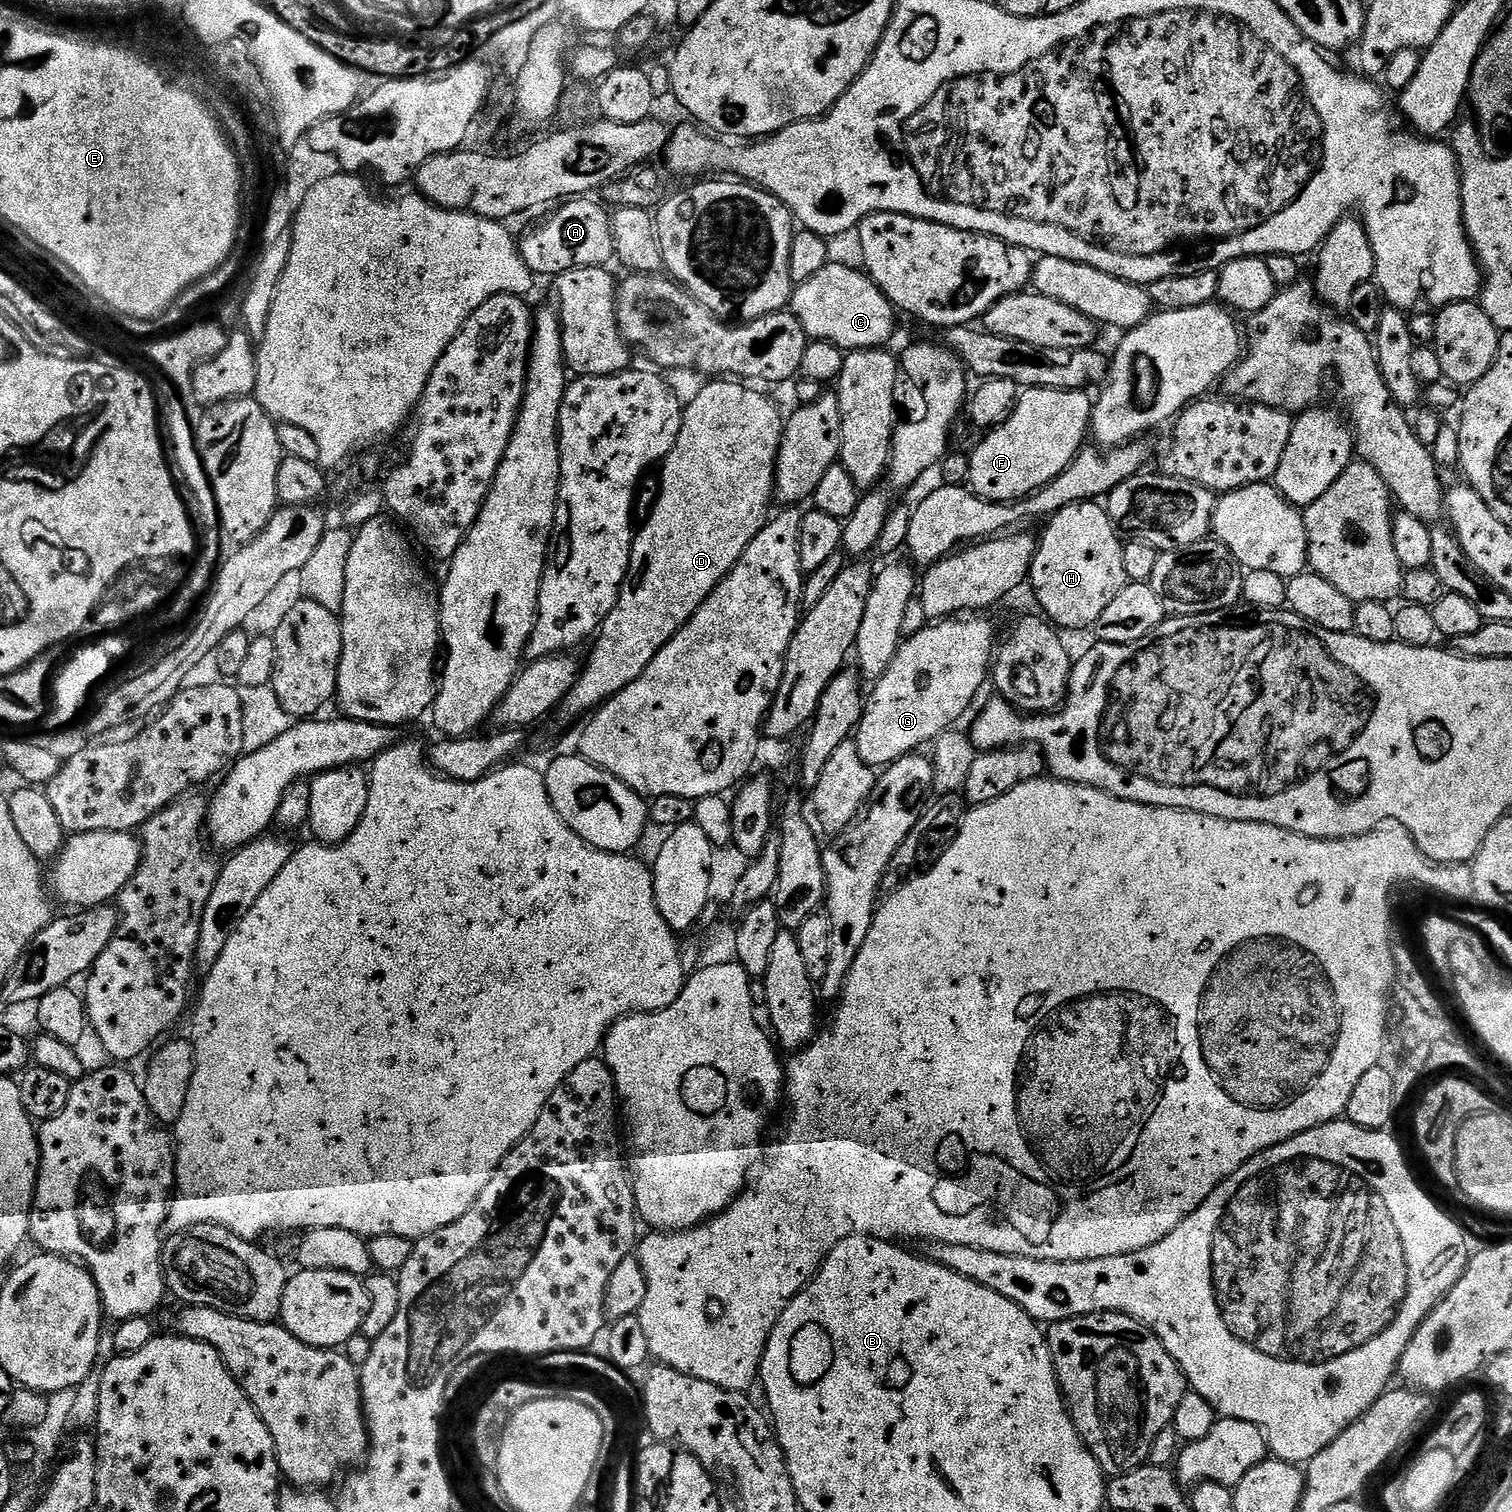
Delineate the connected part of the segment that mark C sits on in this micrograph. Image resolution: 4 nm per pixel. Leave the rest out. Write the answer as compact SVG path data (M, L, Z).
M829 262L810 282L795 285L790 310L802 322L804 335L809 341L824 340L841 350L883 349L896 332L897 309L888 301L888 295L878 287L872 277L858 268L847 268Z

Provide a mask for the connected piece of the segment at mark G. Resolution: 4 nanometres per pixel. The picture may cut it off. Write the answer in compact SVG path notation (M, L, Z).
M949 618L929 623L921 632L907 637L901 643L894 662L886 674L875 681L876 688L867 697L864 716L854 733L856 752L874 770L883 769L904 756L913 755L923 744L931 745L953 727L955 720L964 716L964 711L972 704L972 699L980 692L984 680L989 679L994 663L994 640L992 644L992 624L988 618Z

